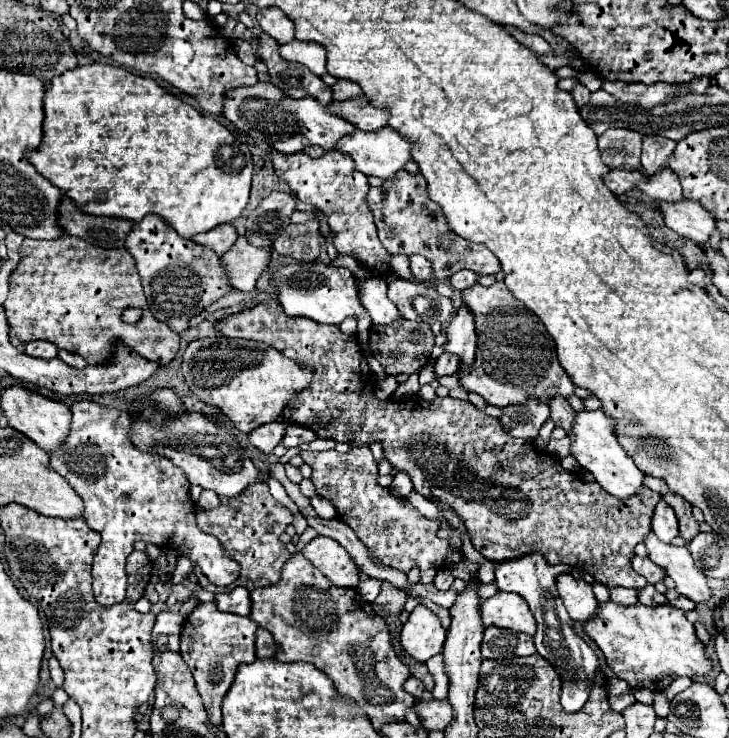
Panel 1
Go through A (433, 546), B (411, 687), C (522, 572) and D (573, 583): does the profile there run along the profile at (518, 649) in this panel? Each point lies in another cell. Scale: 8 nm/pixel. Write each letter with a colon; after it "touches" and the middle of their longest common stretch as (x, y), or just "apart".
A: apart
B: apart
C: touches (533, 644)
D: apart

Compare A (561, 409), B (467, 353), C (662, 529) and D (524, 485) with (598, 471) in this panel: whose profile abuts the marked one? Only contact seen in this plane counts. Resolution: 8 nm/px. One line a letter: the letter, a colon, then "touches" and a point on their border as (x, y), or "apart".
A: touches (571, 423)
B: apart
C: apart
D: touches (614, 495)

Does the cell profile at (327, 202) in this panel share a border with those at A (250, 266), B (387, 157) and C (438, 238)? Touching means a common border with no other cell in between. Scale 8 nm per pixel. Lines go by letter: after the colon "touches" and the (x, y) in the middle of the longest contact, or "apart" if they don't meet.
A: apart
B: touches (353, 162)
C: touches (375, 224)

